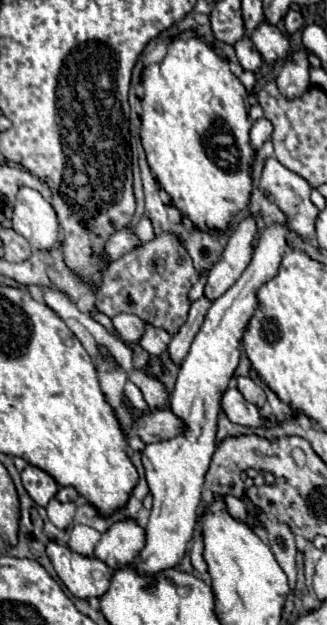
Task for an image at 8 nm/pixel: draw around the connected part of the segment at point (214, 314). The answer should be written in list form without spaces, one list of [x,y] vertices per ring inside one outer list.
[[[274,222],[266,226],[260,234],[260,240],[254,248],[254,256],[248,268],[242,272],[238,282],[212,302],[202,328],[198,330],[188,356],[182,362],[176,386],[170,396],[172,412],[184,420],[186,432],[156,444],[148,444],[142,452],[142,464],[146,468],[146,480],[154,496],[154,506],[146,526],[146,546],[140,552],[136,562],[136,572],[142,576],[156,576],[162,570],[176,568],[184,554],[186,544],[192,538],[194,526],[198,522],[198,504],[204,484],[204,474],[210,466],[212,454],[216,450],[216,426],[220,412],[220,396],[228,388],[230,378],[238,366],[242,334],[248,328],[248,322],[258,308],[256,292],[262,284],[276,276],[280,260],[288,250],[288,222]]]

